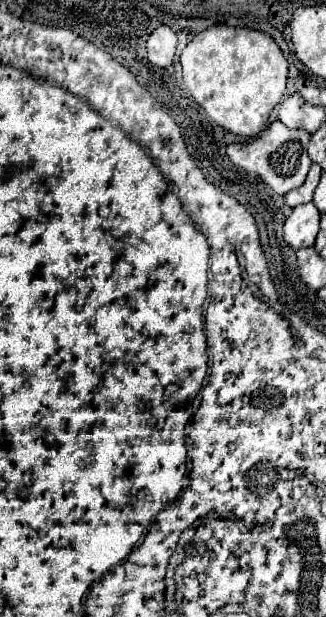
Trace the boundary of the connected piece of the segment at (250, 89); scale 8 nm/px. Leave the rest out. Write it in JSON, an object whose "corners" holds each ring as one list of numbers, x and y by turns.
{"corners":[[211,26,199,32,181,52,183,84,195,102,227,132,255,138,269,112,281,102,287,84,287,60,277,42,259,30]]}

